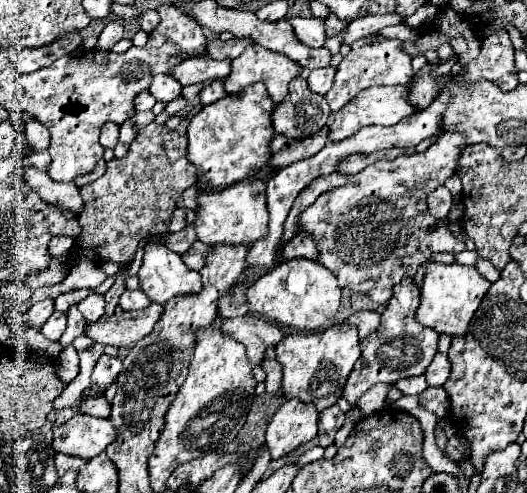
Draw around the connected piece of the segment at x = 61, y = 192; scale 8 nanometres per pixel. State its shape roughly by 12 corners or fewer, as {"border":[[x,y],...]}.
{"border":[[29,163],[21,167],[27,187],[45,203],[79,213],[83,199],[75,183],[53,181]]}

